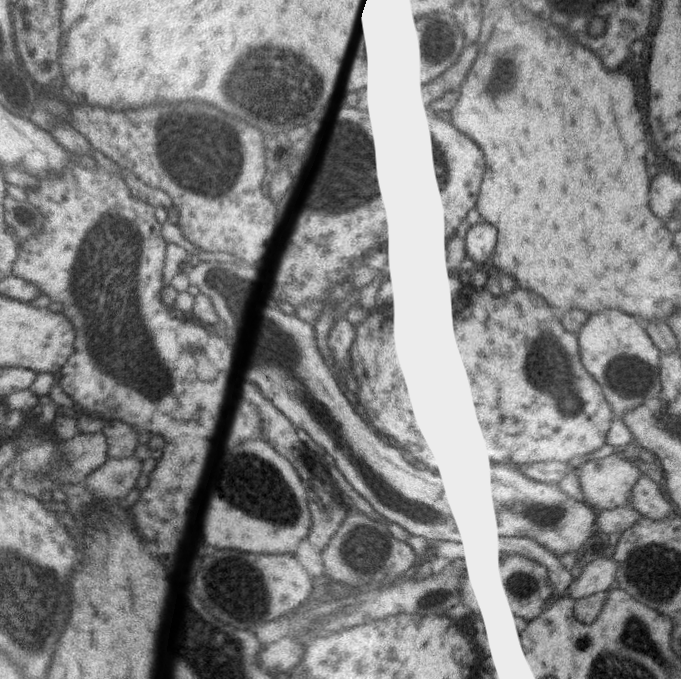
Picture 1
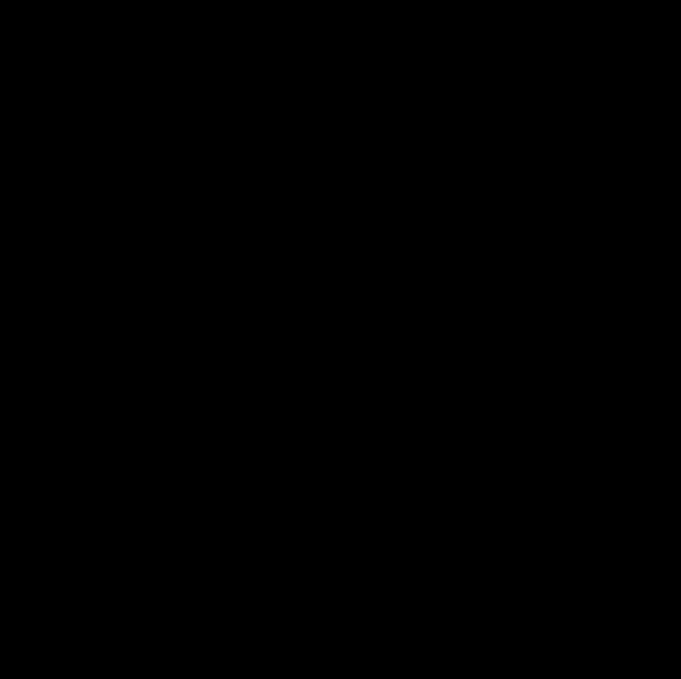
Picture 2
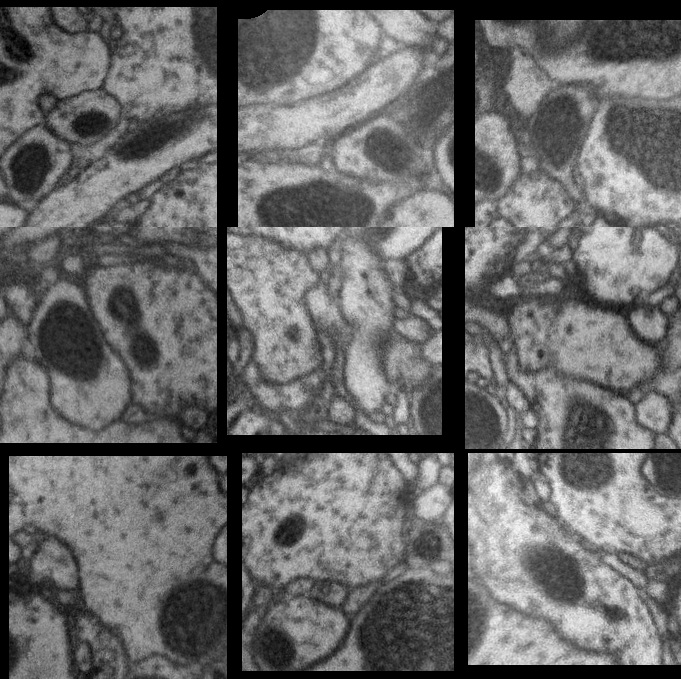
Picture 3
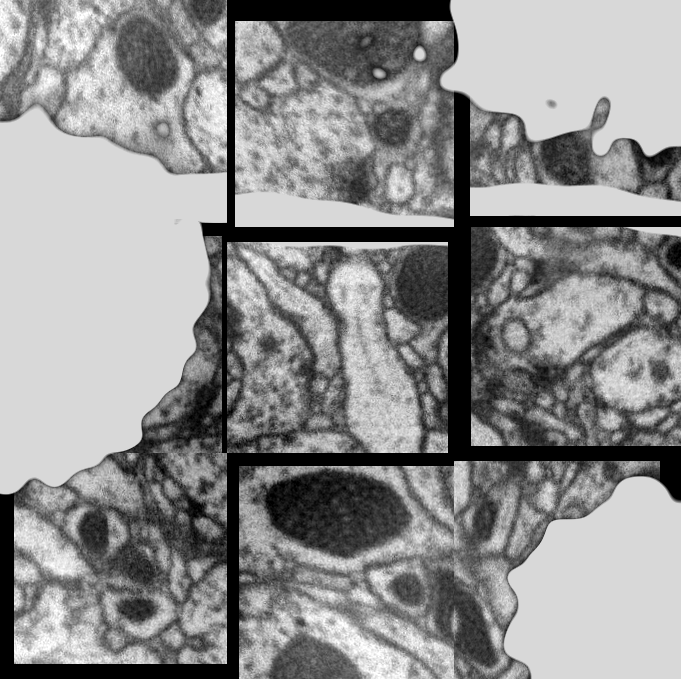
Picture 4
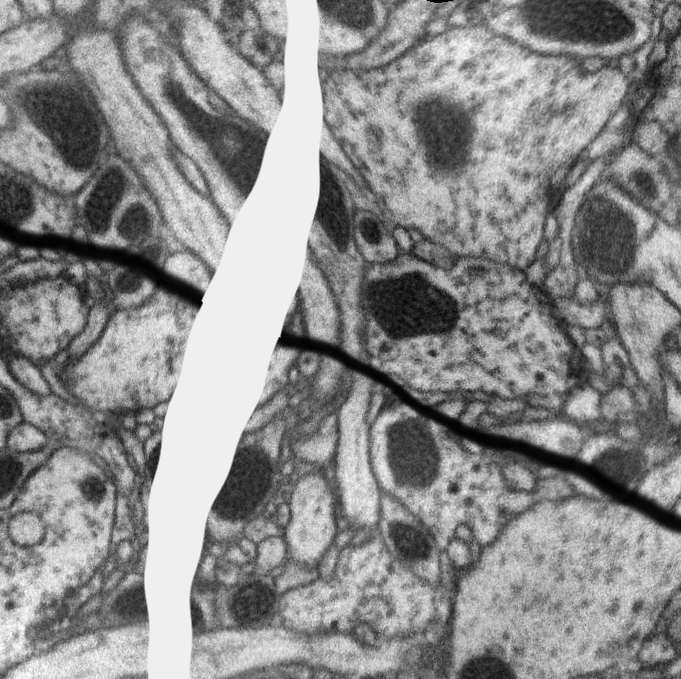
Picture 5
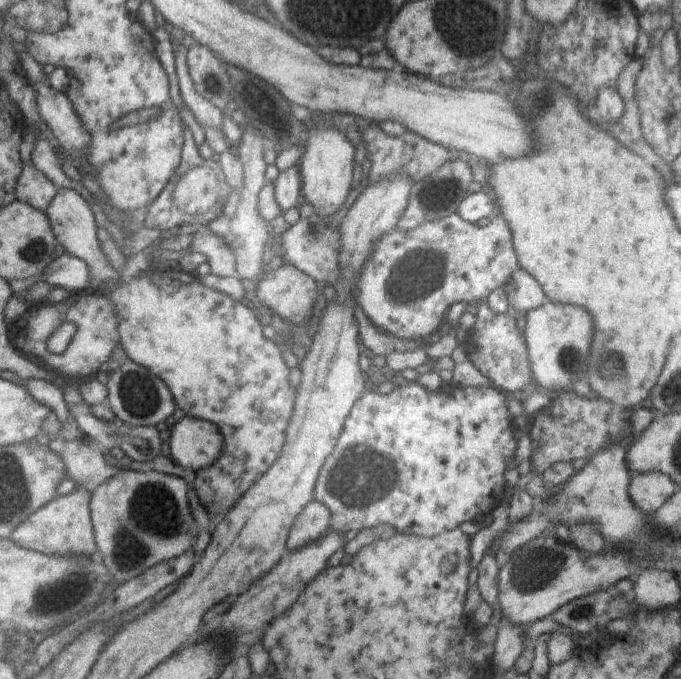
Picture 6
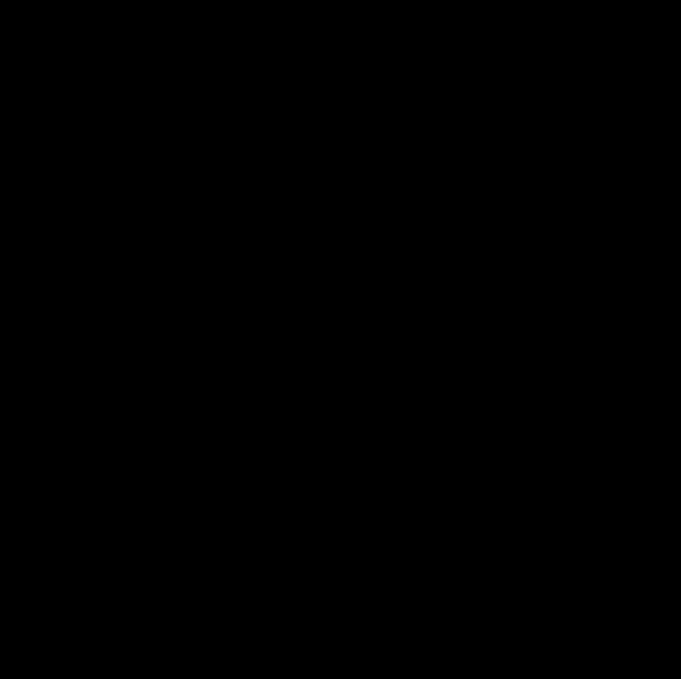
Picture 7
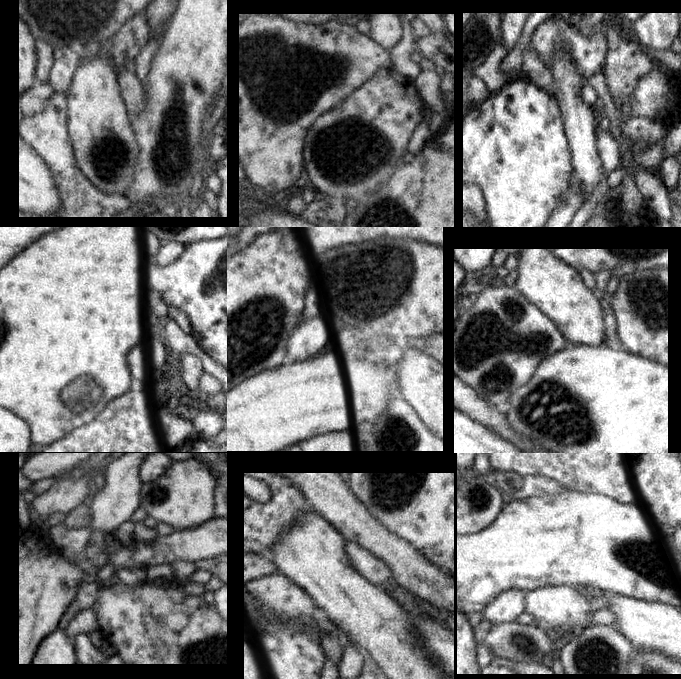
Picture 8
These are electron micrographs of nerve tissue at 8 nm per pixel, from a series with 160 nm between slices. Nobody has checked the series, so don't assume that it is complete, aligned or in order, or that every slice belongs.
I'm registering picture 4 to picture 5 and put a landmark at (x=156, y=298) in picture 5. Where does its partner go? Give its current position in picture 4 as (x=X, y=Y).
(x=521, y=391)

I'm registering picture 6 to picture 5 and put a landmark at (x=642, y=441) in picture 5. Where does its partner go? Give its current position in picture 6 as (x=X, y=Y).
(x=594, y=402)

